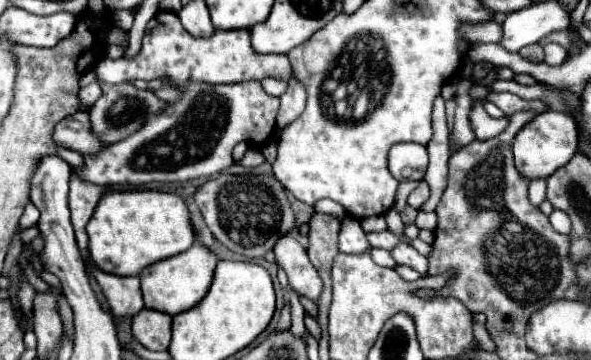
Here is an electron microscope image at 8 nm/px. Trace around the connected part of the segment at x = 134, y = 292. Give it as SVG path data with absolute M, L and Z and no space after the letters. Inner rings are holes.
M97 267L93 271L93 277L99 283L101 293L103 293L109 309L113 311L113 315L133 317L133 315L137 315L137 311L141 311L145 307L139 277L119 277L119 275L105 273Z

